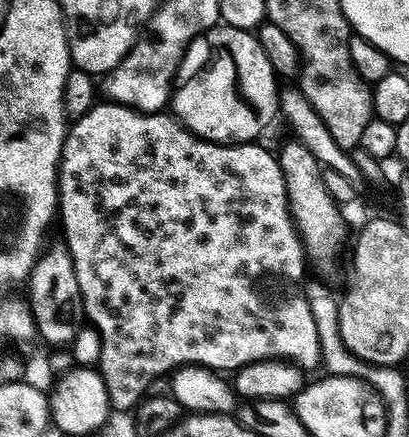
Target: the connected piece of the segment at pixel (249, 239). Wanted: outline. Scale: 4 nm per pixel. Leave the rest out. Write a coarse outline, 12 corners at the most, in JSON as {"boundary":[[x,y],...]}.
{"boundary":[[110,102],[58,210],[110,405],[319,365],[277,157]]}

